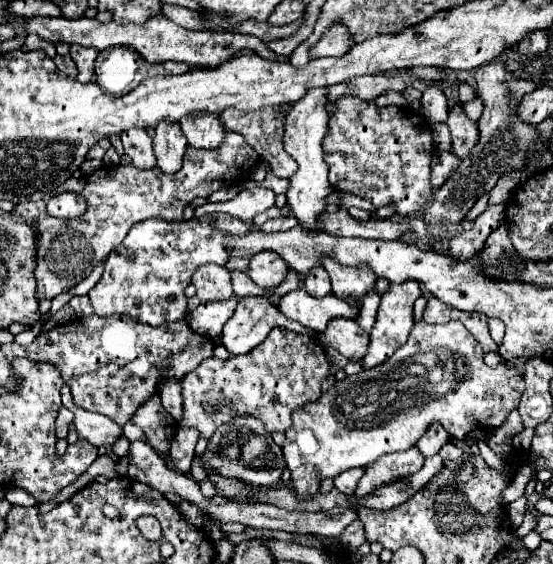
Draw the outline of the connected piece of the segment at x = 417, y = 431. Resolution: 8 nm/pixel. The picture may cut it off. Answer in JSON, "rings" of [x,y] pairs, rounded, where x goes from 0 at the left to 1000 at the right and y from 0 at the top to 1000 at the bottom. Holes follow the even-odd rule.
{"rings":[[[756,569],[741,590],[741,601],[705,637],[698,637],[698,644],[608,676],[604,686],[582,697],[575,711],[532,729],[528,757],[517,764],[517,778],[510,785],[521,832],[528,835],[528,863],[539,885],[561,885],[571,871],[579,871],[582,849],[604,849],[626,832],[658,828],[662,821],[680,817],[687,807],[749,793],[778,750],[796,750],[810,771],[843,782],[861,761],[901,757],[922,729],[937,725],[944,693],[944,661],[937,661],[933,651],[919,651],[911,640],[897,654],[882,651],[864,605],[832,569],[814,569],[803,576],[774,576]],[[817,626],[828,626],[828,654],[817,654]]]}

